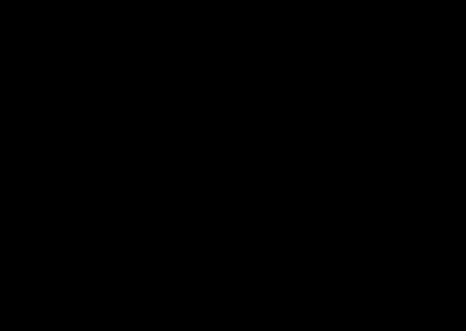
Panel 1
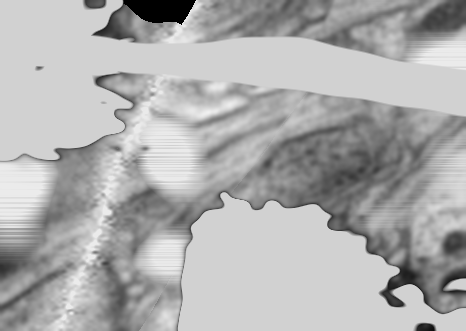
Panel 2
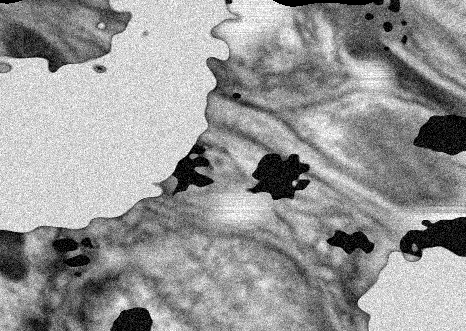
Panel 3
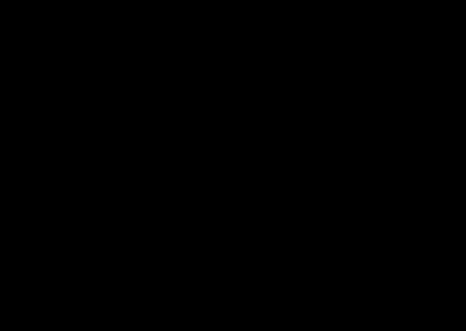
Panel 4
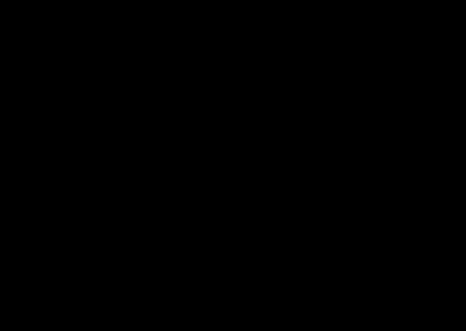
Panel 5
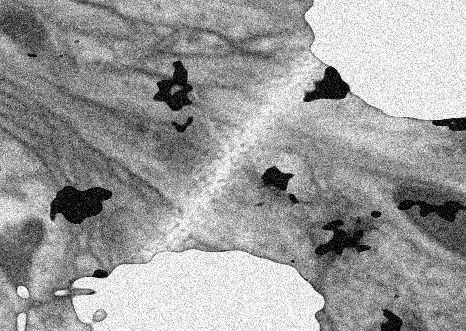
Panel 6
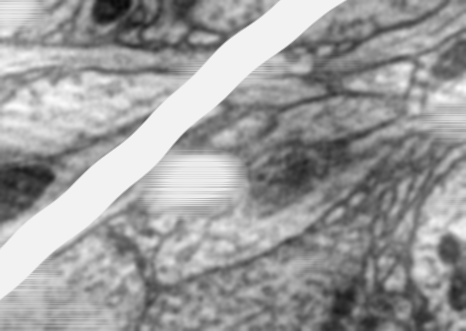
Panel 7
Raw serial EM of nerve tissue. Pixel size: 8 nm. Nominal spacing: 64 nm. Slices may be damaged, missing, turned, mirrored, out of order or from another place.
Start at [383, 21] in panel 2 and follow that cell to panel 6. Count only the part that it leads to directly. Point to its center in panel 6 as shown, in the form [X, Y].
[91, 51]

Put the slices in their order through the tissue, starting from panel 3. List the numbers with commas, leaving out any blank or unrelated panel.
3, 2, 7, 6

